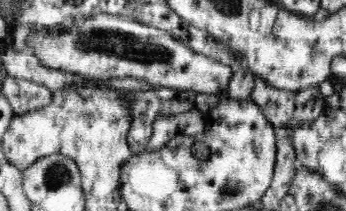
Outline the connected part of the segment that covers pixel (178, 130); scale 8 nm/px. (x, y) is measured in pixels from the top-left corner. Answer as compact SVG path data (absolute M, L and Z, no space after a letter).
M196 107L175 115L157 115L153 121L153 132L147 143L146 151L158 151L178 134L198 135L205 130L205 122L205 115Z

